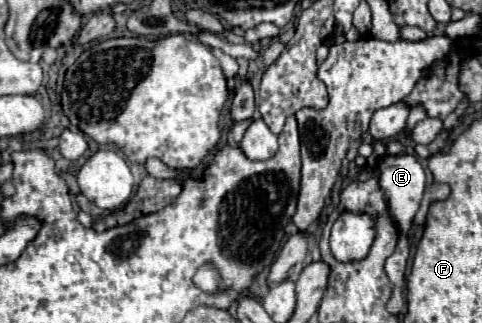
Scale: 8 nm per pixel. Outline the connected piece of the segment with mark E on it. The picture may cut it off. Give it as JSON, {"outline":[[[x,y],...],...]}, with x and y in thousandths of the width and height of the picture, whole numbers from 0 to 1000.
{"outline":[[[799,480],[786,498],[786,529],[807,659],[824,703],[844,721],[878,616],[886,542],[861,480]]]}

